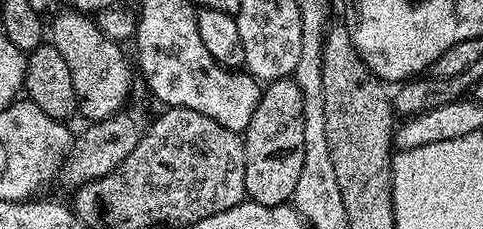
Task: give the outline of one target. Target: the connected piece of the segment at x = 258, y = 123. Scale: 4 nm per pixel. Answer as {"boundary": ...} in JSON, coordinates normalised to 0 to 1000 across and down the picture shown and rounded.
{"boundary":[[[605,341],[582,349],[561,349],[542,389],[542,424],[530,463],[530,498],[522,498],[522,533],[513,533],[505,581],[505,624],[509,638],[509,703],[505,707],[505,812],[509,817],[509,852],[516,869],[526,873],[538,900],[580,900],[594,886],[607,860],[613,830],[613,795],[621,777],[621,738],[629,725],[629,428],[621,410],[621,376],[613,376],[613,358]]]}

